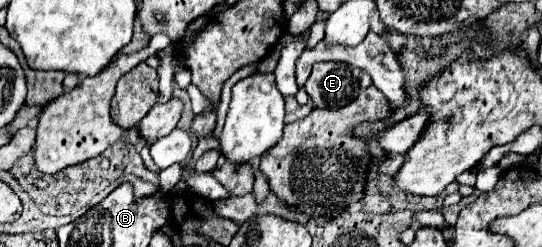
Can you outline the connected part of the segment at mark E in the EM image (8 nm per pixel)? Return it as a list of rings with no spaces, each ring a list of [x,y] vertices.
[[[316,62],[304,86],[316,108],[338,110],[350,104],[360,90],[360,72],[344,62]]]

